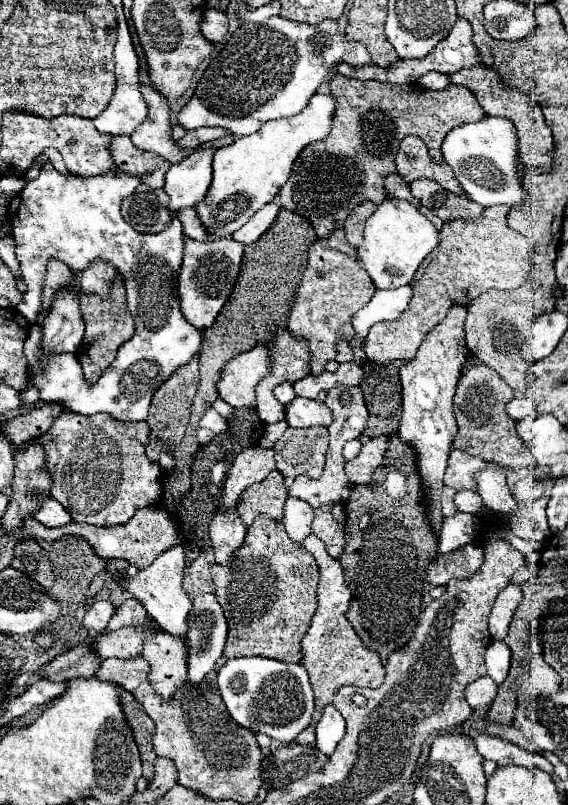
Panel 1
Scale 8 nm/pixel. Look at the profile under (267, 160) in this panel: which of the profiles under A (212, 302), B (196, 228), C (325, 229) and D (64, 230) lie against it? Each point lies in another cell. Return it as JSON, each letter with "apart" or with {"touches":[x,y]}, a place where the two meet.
{"A":{"touches":[221,237]},"B":{"touches":[203,223]},"C":{"touches":[312,143]},"D":{"touches":[211,181]}}

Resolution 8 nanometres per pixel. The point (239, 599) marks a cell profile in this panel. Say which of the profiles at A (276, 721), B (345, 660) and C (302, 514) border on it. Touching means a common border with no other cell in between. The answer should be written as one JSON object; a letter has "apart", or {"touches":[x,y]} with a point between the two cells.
{"A":{"touches":[262,656]},"B":{"touches":[316,604]},"C":{"touches":[288,535]}}

